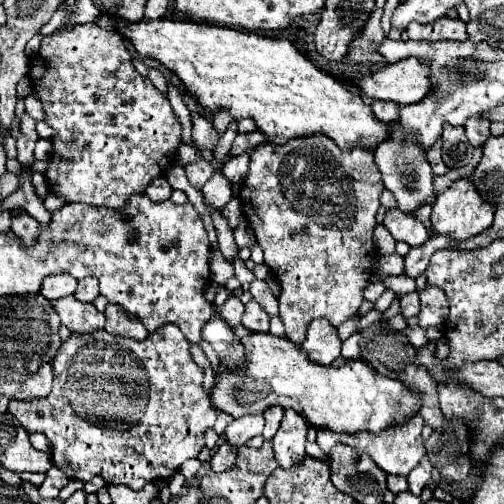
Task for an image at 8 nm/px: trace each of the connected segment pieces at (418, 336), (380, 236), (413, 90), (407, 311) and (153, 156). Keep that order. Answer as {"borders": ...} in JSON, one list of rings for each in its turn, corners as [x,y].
{"borders":[[[[415,327],[415,329],[405,329],[405,335],[409,337],[409,341],[415,345],[415,347],[423,347],[423,345],[427,345],[429,343],[429,339],[425,337],[425,329],[421,329],[421,327]]],[[[383,225],[375,227],[375,245],[377,245],[381,255],[393,255],[395,253],[395,239]]],[[[417,57],[387,63],[357,83],[361,95],[399,105],[417,103],[427,95],[429,87],[429,63],[421,63]]],[[[417,291],[407,293],[407,295],[401,295],[399,301],[401,301],[401,315],[405,319],[411,319],[411,317],[417,317],[419,315],[421,303],[419,303],[419,293]]],[[[85,23],[43,37],[39,51],[31,59],[31,83],[43,105],[45,123],[55,129],[49,167],[43,173],[49,193],[65,201],[121,209],[129,205],[133,195],[145,193],[147,185],[159,175],[165,175],[175,163],[175,151],[181,145],[181,123],[167,95],[135,71],[121,35],[99,29],[95,23]]]]}

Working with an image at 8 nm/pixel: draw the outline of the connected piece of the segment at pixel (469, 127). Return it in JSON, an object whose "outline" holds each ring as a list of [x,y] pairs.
{"outline":[[[471,117],[465,123],[465,131],[467,131],[469,143],[477,149],[477,147],[485,145],[485,141],[489,139],[489,121],[483,117]]]}

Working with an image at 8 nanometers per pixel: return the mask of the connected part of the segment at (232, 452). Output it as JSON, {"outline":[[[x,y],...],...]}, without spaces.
{"outline":[[[225,441],[225,443],[221,443],[221,447],[213,453],[213,457],[211,457],[211,469],[217,471],[217,473],[229,471],[229,469],[233,467],[235,459],[237,459],[237,447],[233,447],[233,445],[229,445],[229,443]]]}

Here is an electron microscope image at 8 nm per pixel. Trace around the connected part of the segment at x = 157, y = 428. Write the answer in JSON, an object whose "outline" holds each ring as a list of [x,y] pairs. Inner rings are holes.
{"outline":[[[165,325],[165,327],[159,327],[155,333],[151,333],[147,339],[143,341],[135,341],[135,339],[125,339],[125,337],[115,337],[115,335],[109,335],[105,329],[99,329],[99,331],[93,331],[93,333],[85,333],[85,335],[77,335],[73,333],[59,349],[57,357],[53,359],[53,373],[55,373],[55,381],[53,381],[53,391],[47,395],[47,397],[41,397],[41,399],[31,399],[31,401],[17,401],[13,399],[9,403],[9,411],[19,419],[19,423],[27,429],[27,431],[39,431],[43,435],[47,435],[47,439],[51,441],[51,447],[53,447],[53,465],[59,467],[61,471],[65,471],[65,475],[69,479],[81,479],[81,481],[89,481],[93,477],[101,477],[105,479],[107,483],[113,483],[113,485],[127,485],[131,489],[141,489],[143,485],[155,481],[155,479],[169,479],[173,477],[179,467],[191,459],[191,457],[197,457],[199,451],[205,447],[205,431],[213,427],[215,423],[215,407],[209,399],[209,395],[201,389],[201,381],[203,381],[203,369],[193,361],[191,357],[191,345],[189,341],[181,335],[181,329],[179,327],[173,327],[173,325]],[[93,375],[105,375],[105,379],[117,379],[117,383],[121,383],[121,387],[145,387],[145,405],[141,405],[141,415],[135,419],[135,425],[133,423],[125,423],[125,431],[113,431],[113,427],[105,427],[105,423],[97,423],[97,419],[81,419],[81,415],[77,415],[77,411],[73,411],[73,407],[69,407],[69,395],[73,395],[73,379],[85,379],[85,383],[89,383],[89,379],[93,379]]]}

